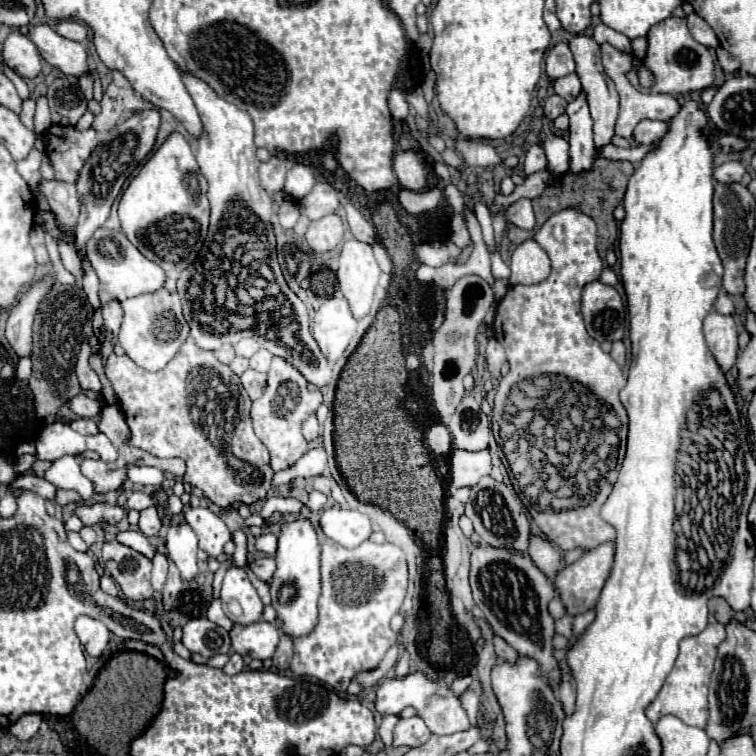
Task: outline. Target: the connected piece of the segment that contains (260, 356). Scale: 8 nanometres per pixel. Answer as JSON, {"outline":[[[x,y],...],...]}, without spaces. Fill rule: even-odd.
{"outline":[[[261,350],[251,358],[251,368],[259,370],[259,372],[267,372],[269,370],[269,362],[271,362],[271,354],[267,350]]]}

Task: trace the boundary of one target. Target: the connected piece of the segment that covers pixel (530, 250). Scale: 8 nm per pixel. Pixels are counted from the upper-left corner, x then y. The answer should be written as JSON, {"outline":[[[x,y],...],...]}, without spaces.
{"outline":[[[533,238],[519,244],[511,254],[511,284],[539,284],[549,274],[549,254]]]}

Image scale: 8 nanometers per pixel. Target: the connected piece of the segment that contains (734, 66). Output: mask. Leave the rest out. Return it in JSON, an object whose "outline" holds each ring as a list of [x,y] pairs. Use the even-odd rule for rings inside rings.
{"outline":[[[717,48],[717,62],[721,64],[721,68],[723,68],[725,74],[735,74],[735,72],[739,70],[737,58],[733,58],[733,56],[731,56],[727,50],[723,50],[723,48]]]}

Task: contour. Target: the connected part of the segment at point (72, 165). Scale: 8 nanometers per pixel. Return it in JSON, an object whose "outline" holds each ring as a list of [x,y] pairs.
{"outline":[[[51,126],[45,132],[47,156],[55,168],[55,178],[75,182],[85,158],[97,146],[97,132],[93,128],[79,132],[73,126]]]}

